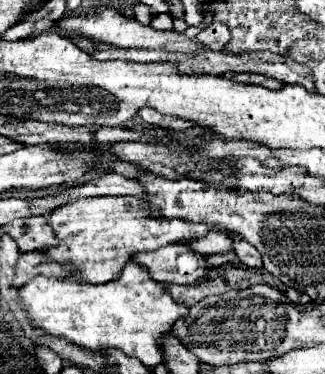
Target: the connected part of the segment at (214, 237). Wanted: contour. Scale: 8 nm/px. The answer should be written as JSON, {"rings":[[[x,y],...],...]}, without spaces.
{"rings":[[[212,230],[212,232],[208,232],[208,236],[206,238],[202,238],[202,240],[194,240],[194,242],[190,242],[192,244],[192,248],[198,252],[202,252],[202,254],[218,254],[218,252],[228,252],[228,250],[232,250],[232,240],[226,236],[226,234],[222,234],[222,232],[216,232],[216,230]]]}

